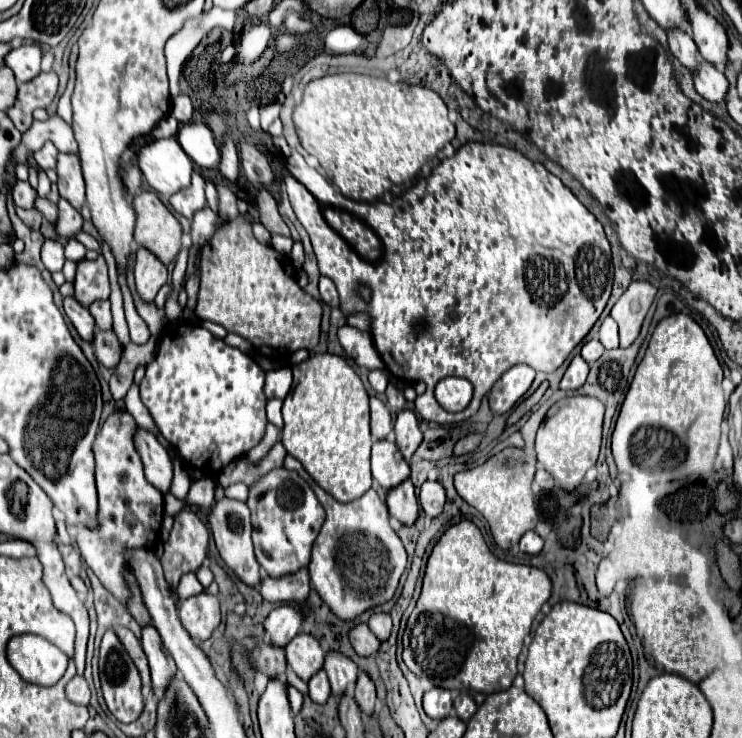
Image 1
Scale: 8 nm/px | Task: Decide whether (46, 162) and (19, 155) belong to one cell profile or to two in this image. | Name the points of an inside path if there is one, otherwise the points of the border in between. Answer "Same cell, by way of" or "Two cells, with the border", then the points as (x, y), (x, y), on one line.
Two cells, with the border (33, 156), (33, 154), (35, 152), (38, 152), (47, 142), (52, 142), (58, 148), (58, 151), (60, 151), (60, 153)

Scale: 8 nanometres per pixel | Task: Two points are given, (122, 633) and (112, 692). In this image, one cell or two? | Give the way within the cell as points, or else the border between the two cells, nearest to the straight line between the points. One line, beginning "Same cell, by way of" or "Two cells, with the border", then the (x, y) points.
Two cells, with the border (114, 629), (116, 637), (122, 642), (127, 654), (129, 654), (135, 666), (139, 669), (140, 677), (142, 678), (142, 693), (145, 696)

